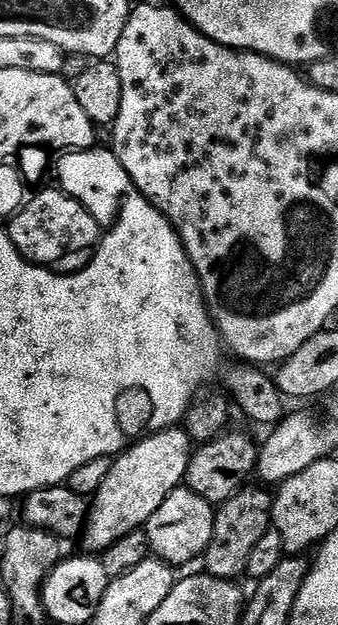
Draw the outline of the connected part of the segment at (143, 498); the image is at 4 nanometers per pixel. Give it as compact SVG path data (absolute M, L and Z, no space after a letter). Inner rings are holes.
M172 427L161 433L153 433L136 441L130 449L111 461L109 475L101 483L89 505L81 542L96 555L102 555L132 533L146 526L148 519L169 499L169 495L184 484L187 465L191 462L193 443L182 428Z

